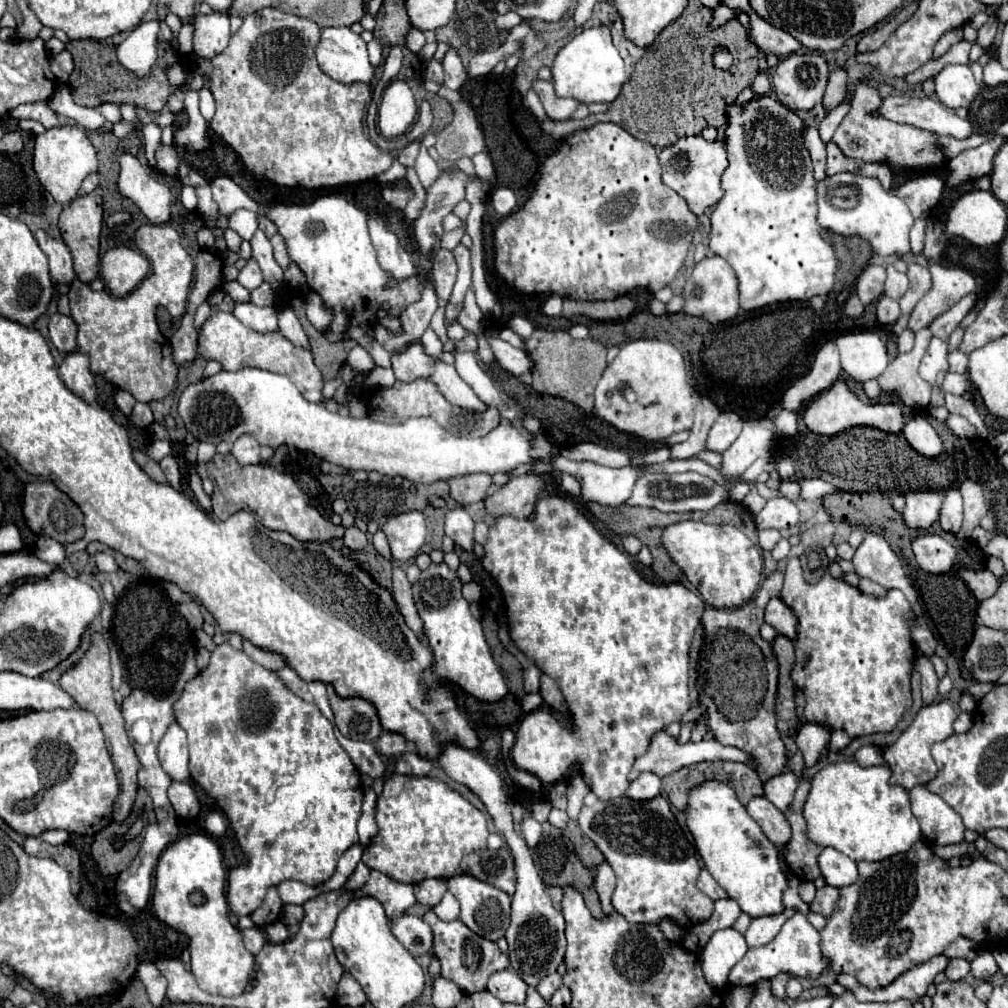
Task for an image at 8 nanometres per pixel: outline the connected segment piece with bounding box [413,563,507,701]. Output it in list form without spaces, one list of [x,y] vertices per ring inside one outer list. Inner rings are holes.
[[[431,563],[425,571],[421,571],[419,581],[413,585],[413,599],[419,617],[423,619],[425,639],[435,655],[435,675],[457,683],[479,701],[499,701],[507,693],[507,685],[491,657],[481,623],[471,615],[469,603],[461,595],[461,581],[457,573],[453,569],[447,573],[445,563]]]

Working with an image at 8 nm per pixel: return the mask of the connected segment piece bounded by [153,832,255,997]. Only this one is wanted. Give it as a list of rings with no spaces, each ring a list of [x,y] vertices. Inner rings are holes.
[[[193,833],[171,843],[155,869],[153,909],[157,917],[191,939],[191,973],[207,993],[233,997],[249,985],[255,957],[245,949],[243,937],[229,921],[225,901],[225,869],[217,842],[206,833]]]

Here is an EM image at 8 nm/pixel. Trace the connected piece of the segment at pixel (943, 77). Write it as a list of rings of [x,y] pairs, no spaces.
[[[947,65],[935,77],[935,95],[949,109],[969,107],[977,93],[979,85],[975,83],[969,65]]]

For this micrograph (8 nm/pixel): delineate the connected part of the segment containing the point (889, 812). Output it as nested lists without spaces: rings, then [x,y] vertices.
[[[839,761],[823,767],[811,779],[811,791],[805,803],[805,819],[807,819],[807,835],[821,847],[833,847],[853,861],[883,861],[897,853],[907,853],[921,837],[921,827],[915,815],[911,813],[909,795],[903,787],[889,783],[891,769],[887,765],[861,767],[855,761]]]

